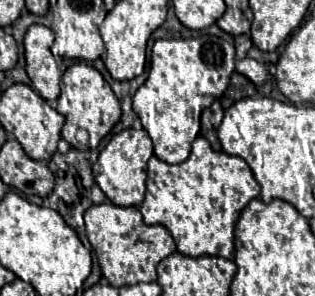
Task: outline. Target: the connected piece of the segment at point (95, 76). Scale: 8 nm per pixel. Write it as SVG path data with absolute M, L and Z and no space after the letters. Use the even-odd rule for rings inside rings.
M83 61L71 65L63 73L61 95L57 99L56 110L65 117L65 125L63 125L61 135L75 149L95 149L99 145L99 141L115 127L115 123L121 117L119 101L113 93L113 89L109 87L109 83L103 79L103 75L93 65L87 65ZM79 129L85 129L89 133L89 141L85 145L77 143L77 139L75 139L75 133Z

